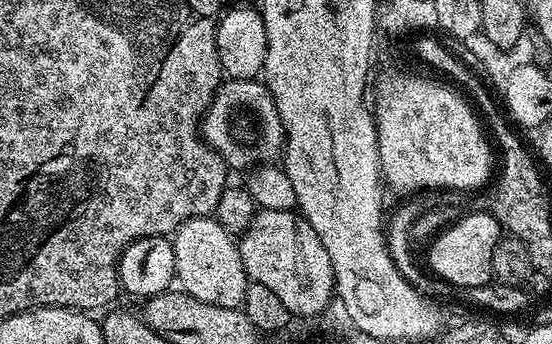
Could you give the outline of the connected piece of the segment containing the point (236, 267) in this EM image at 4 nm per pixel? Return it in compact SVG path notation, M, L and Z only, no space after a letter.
M197 217L180 225L172 235L175 268L180 289L215 306L238 308L244 303L249 279L241 262L238 243L214 217Z

